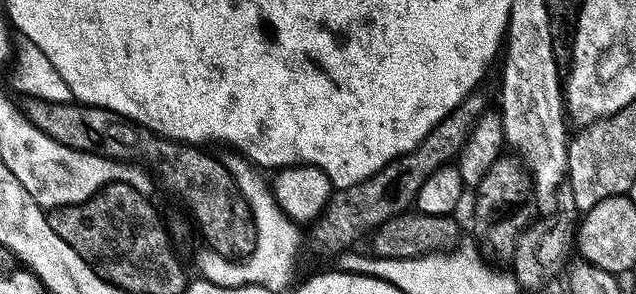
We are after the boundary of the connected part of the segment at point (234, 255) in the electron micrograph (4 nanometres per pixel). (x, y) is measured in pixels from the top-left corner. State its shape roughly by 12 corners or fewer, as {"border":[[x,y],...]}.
{"border":[[24,97],[54,142],[140,158],[191,213],[205,246],[254,251],[250,208],[224,163],[112,110]]}

